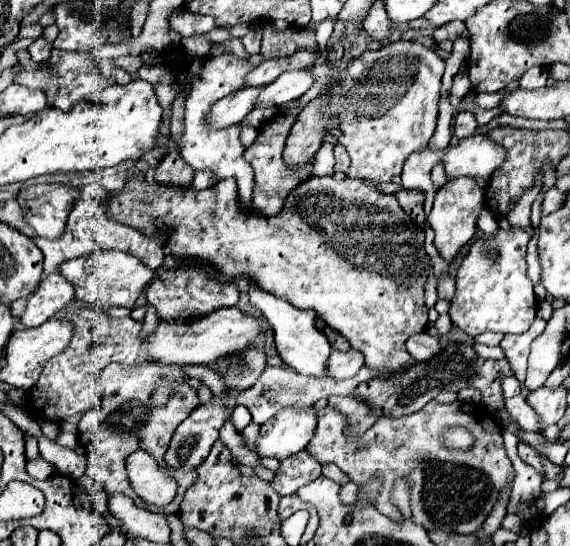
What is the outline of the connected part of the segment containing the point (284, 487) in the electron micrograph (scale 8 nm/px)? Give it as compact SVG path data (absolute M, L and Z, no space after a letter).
M303 450L283 459L273 481L269 483L279 495L293 495L299 487L311 483L321 475L321 465Z

